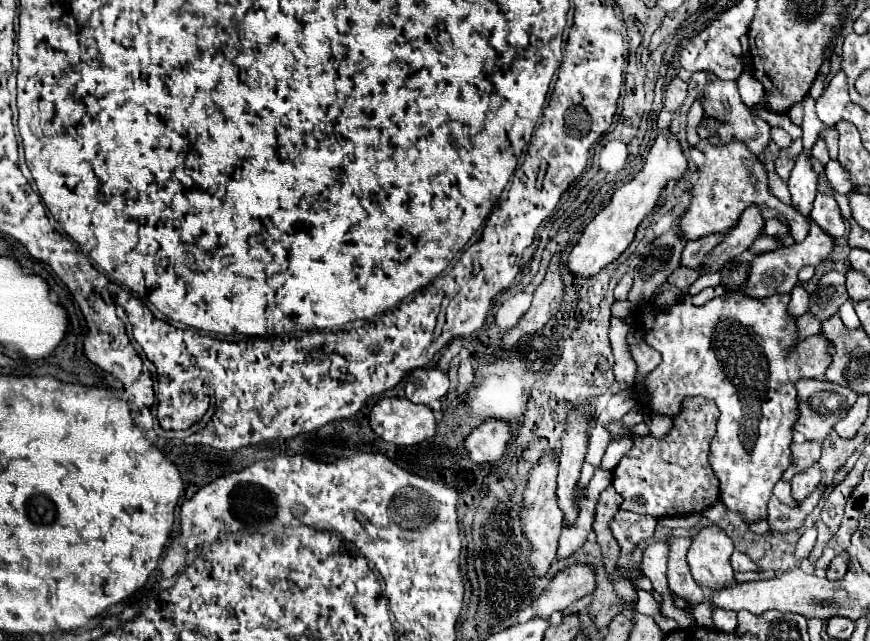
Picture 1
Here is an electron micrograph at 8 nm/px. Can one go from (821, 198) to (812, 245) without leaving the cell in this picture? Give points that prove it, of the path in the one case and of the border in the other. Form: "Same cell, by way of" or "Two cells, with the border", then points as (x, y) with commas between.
Two cells, with the border (810, 214), (810, 217), (813, 217), (813, 222), (815, 224), (818, 224), (826, 233), (828, 233), (829, 236), (836, 238)

